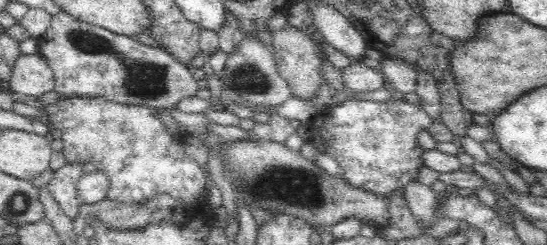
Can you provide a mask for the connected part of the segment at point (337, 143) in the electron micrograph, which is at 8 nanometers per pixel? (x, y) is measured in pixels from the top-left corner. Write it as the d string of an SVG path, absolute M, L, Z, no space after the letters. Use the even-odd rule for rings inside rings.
M350 99L338 106L329 105L320 111L320 133L322 137L314 137L312 145L318 152L326 153L336 159L340 167L344 169L343 178L350 184L355 185L385 197L394 193L396 189L403 189L412 181L418 179L420 167L423 166L423 148L418 144L416 135L420 129L426 129L433 124L432 118L420 107L403 100L388 102L367 101L362 99Z

